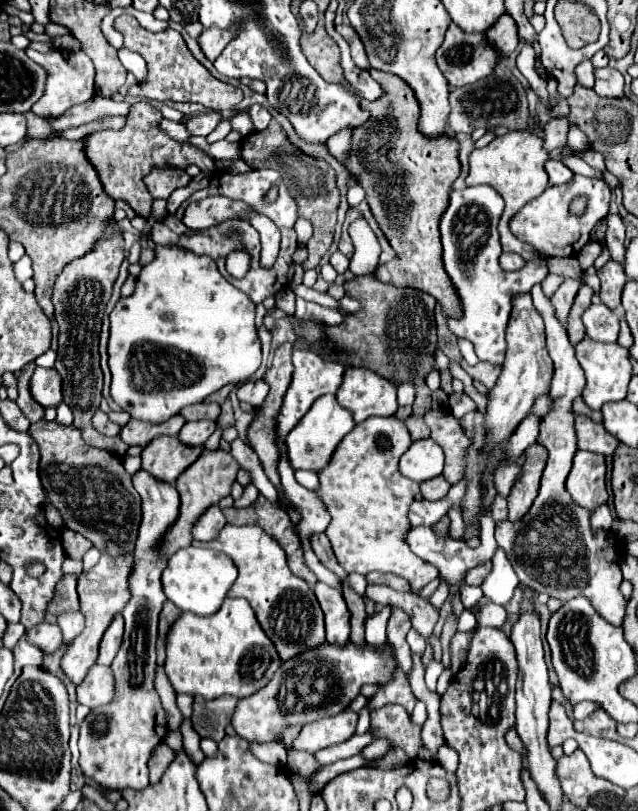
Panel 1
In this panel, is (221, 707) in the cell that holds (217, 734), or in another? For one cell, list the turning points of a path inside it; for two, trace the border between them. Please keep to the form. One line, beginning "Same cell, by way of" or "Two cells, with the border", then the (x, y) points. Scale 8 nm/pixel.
Same cell, by way of (214, 721)

